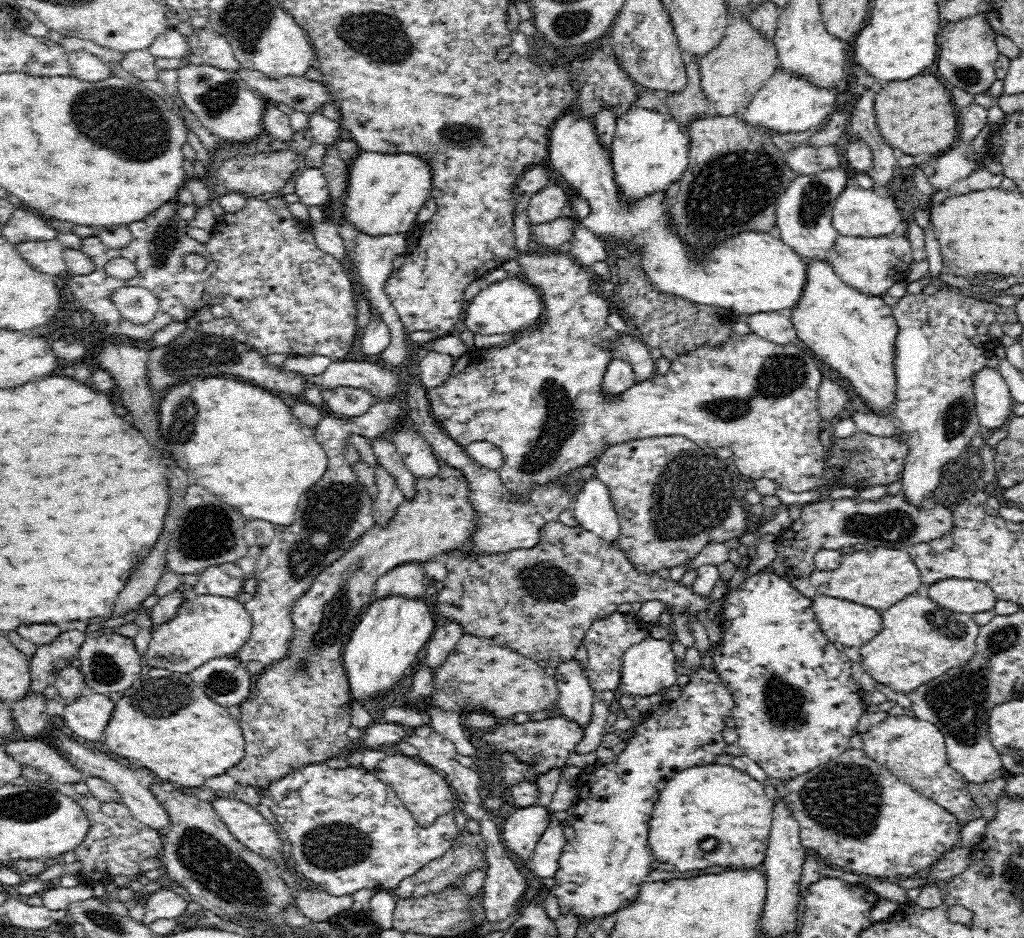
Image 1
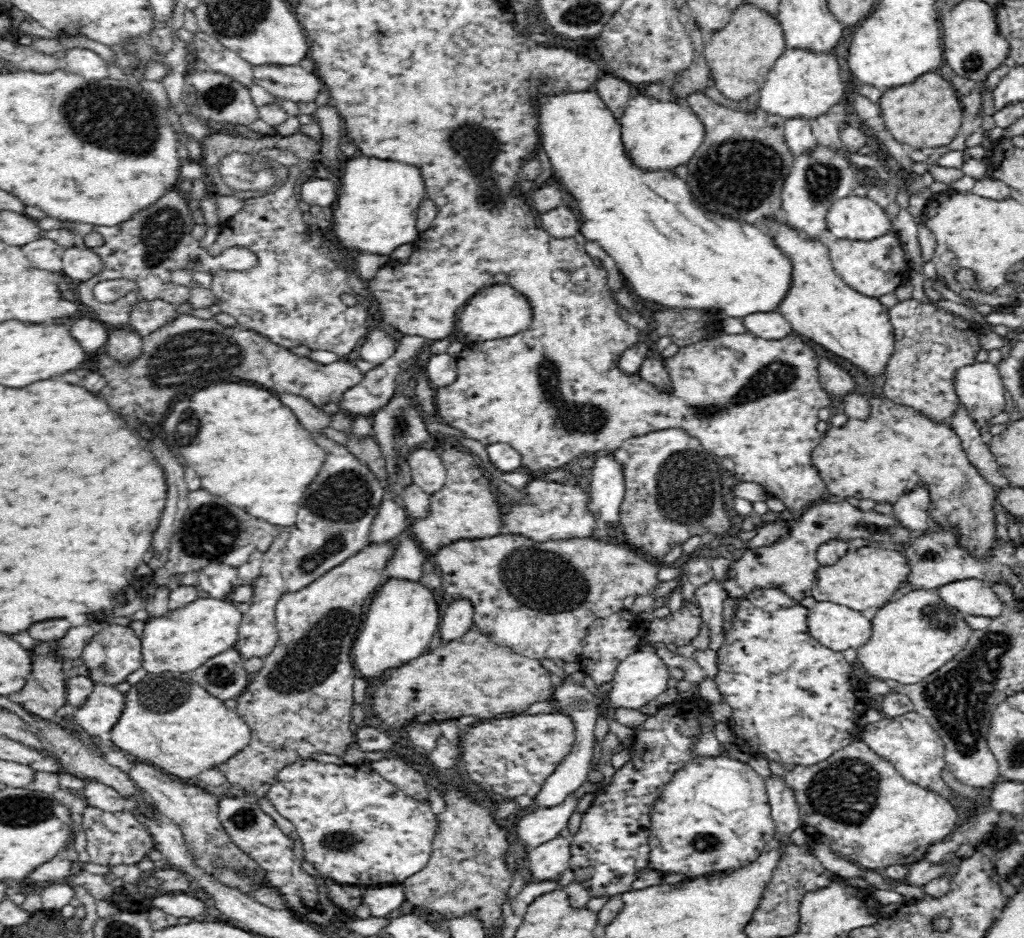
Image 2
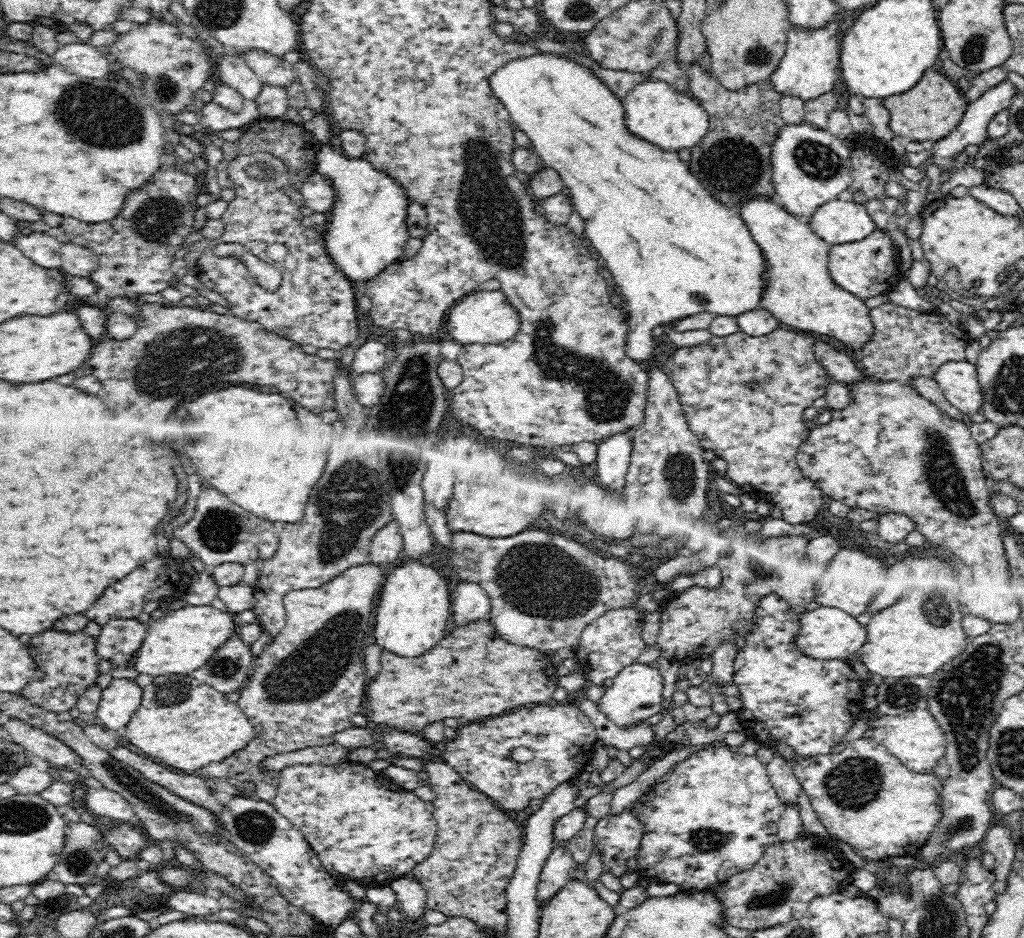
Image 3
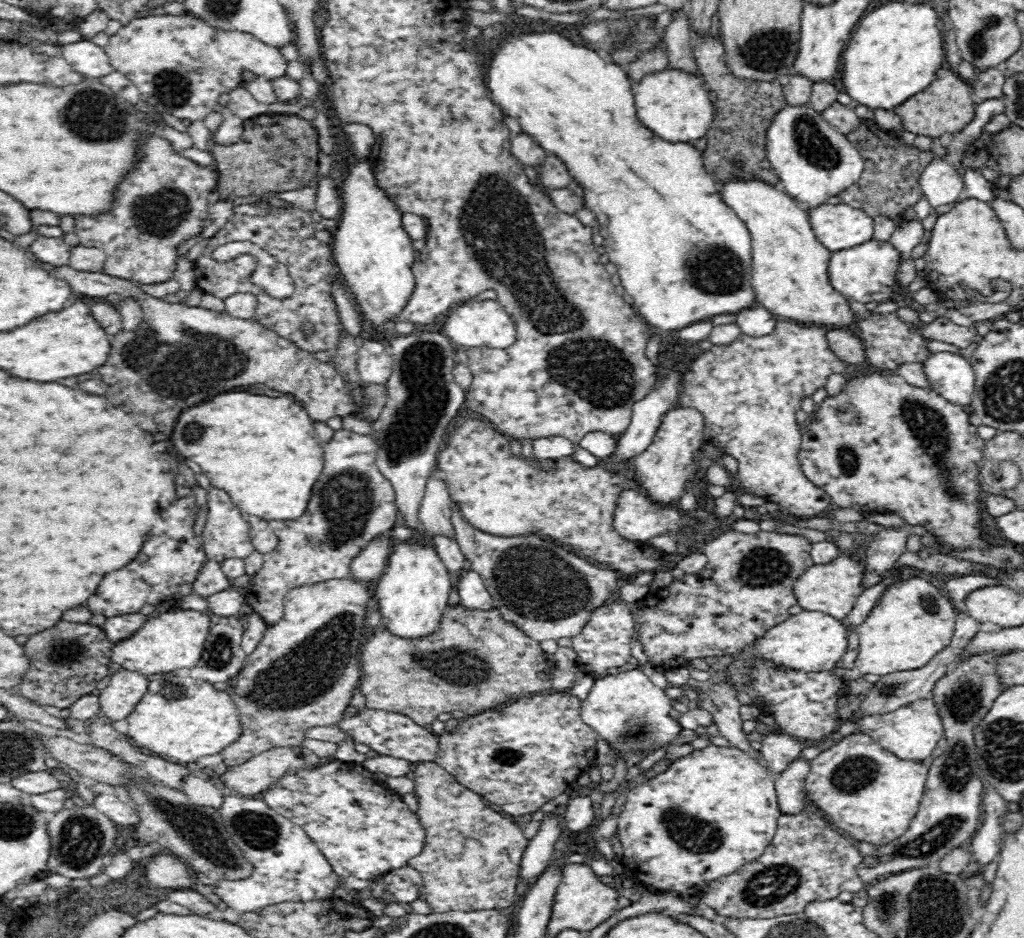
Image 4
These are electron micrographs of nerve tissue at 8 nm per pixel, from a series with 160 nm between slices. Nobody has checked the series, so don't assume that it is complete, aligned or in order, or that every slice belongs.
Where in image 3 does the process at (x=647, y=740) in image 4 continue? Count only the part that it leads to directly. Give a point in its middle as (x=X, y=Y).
(x=636, y=694)

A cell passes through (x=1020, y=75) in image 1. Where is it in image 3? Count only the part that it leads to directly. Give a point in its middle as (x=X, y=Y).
(x=973, y=130)

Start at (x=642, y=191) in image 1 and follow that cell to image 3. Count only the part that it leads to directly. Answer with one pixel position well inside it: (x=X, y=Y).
(x=672, y=122)

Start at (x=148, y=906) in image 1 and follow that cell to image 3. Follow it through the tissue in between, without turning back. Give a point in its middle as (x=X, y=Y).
(x=194, y=904)

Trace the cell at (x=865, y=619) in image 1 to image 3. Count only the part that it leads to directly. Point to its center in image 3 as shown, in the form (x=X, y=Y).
(x=828, y=633)

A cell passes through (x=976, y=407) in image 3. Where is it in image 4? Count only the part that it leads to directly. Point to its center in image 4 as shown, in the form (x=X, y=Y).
(x=952, y=375)

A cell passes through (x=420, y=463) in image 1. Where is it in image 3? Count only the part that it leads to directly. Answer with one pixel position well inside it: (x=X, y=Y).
(x=437, y=485)

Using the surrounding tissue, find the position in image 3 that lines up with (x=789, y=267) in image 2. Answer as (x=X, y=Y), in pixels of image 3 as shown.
(x=784, y=266)

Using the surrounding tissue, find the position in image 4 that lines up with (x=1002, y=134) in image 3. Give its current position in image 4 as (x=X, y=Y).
(x=1007, y=135)

